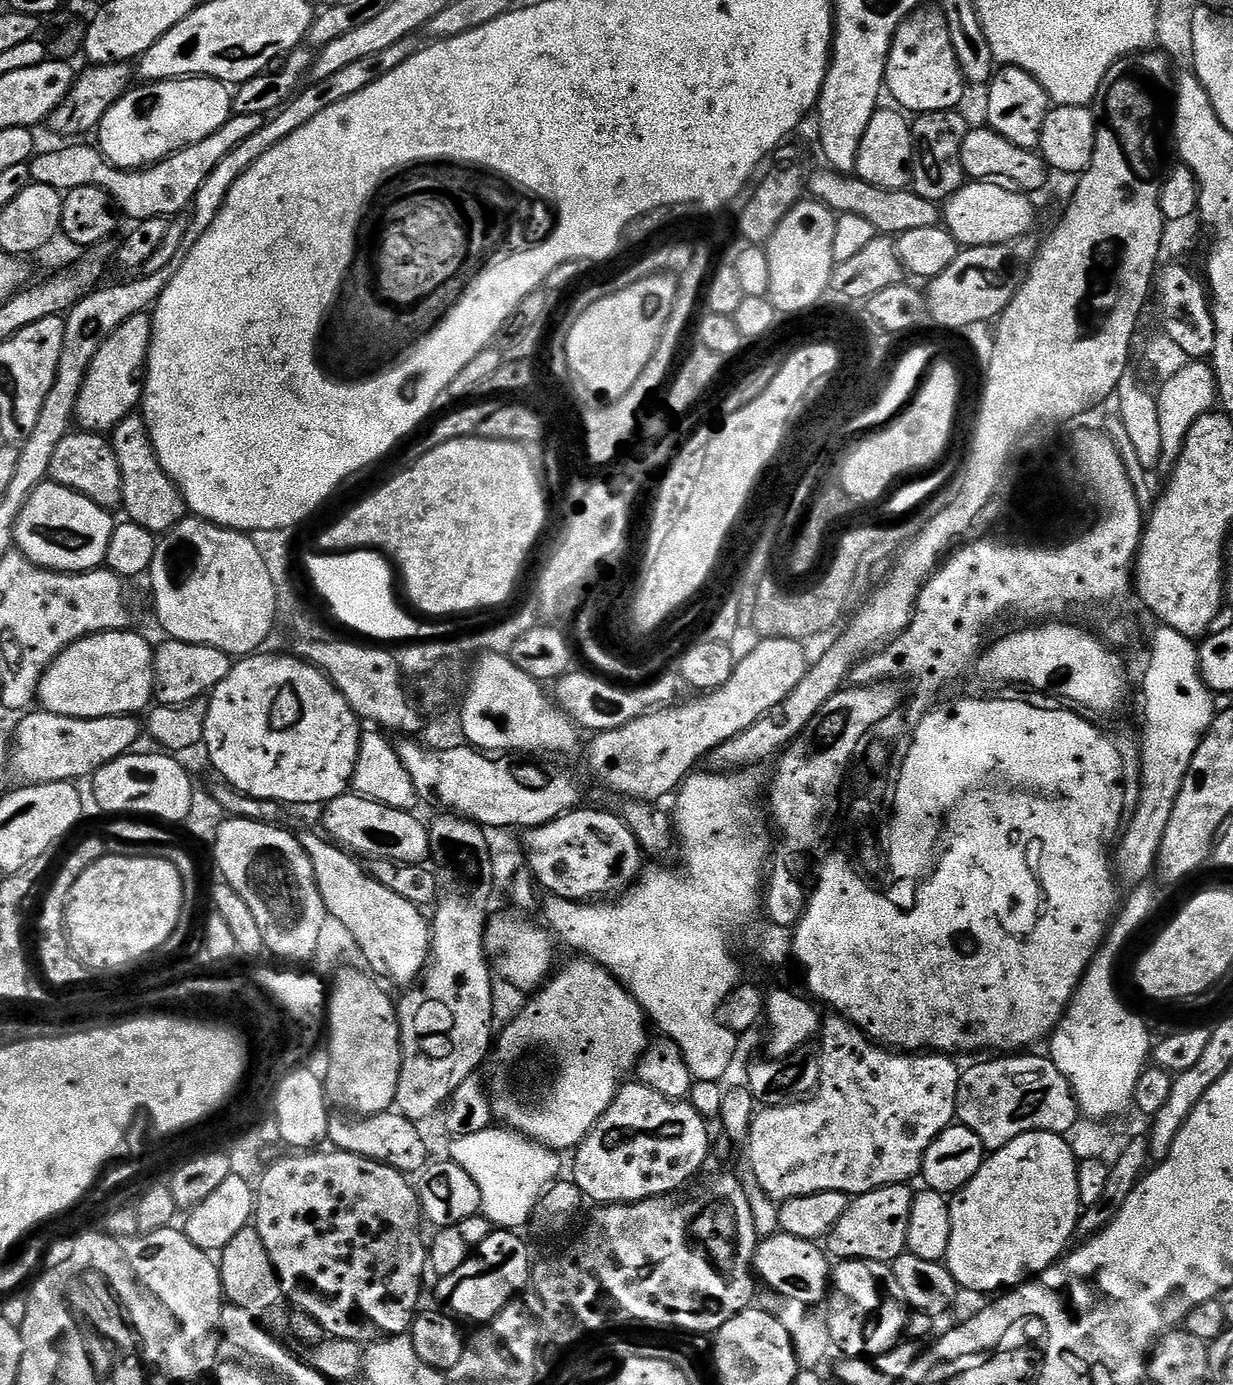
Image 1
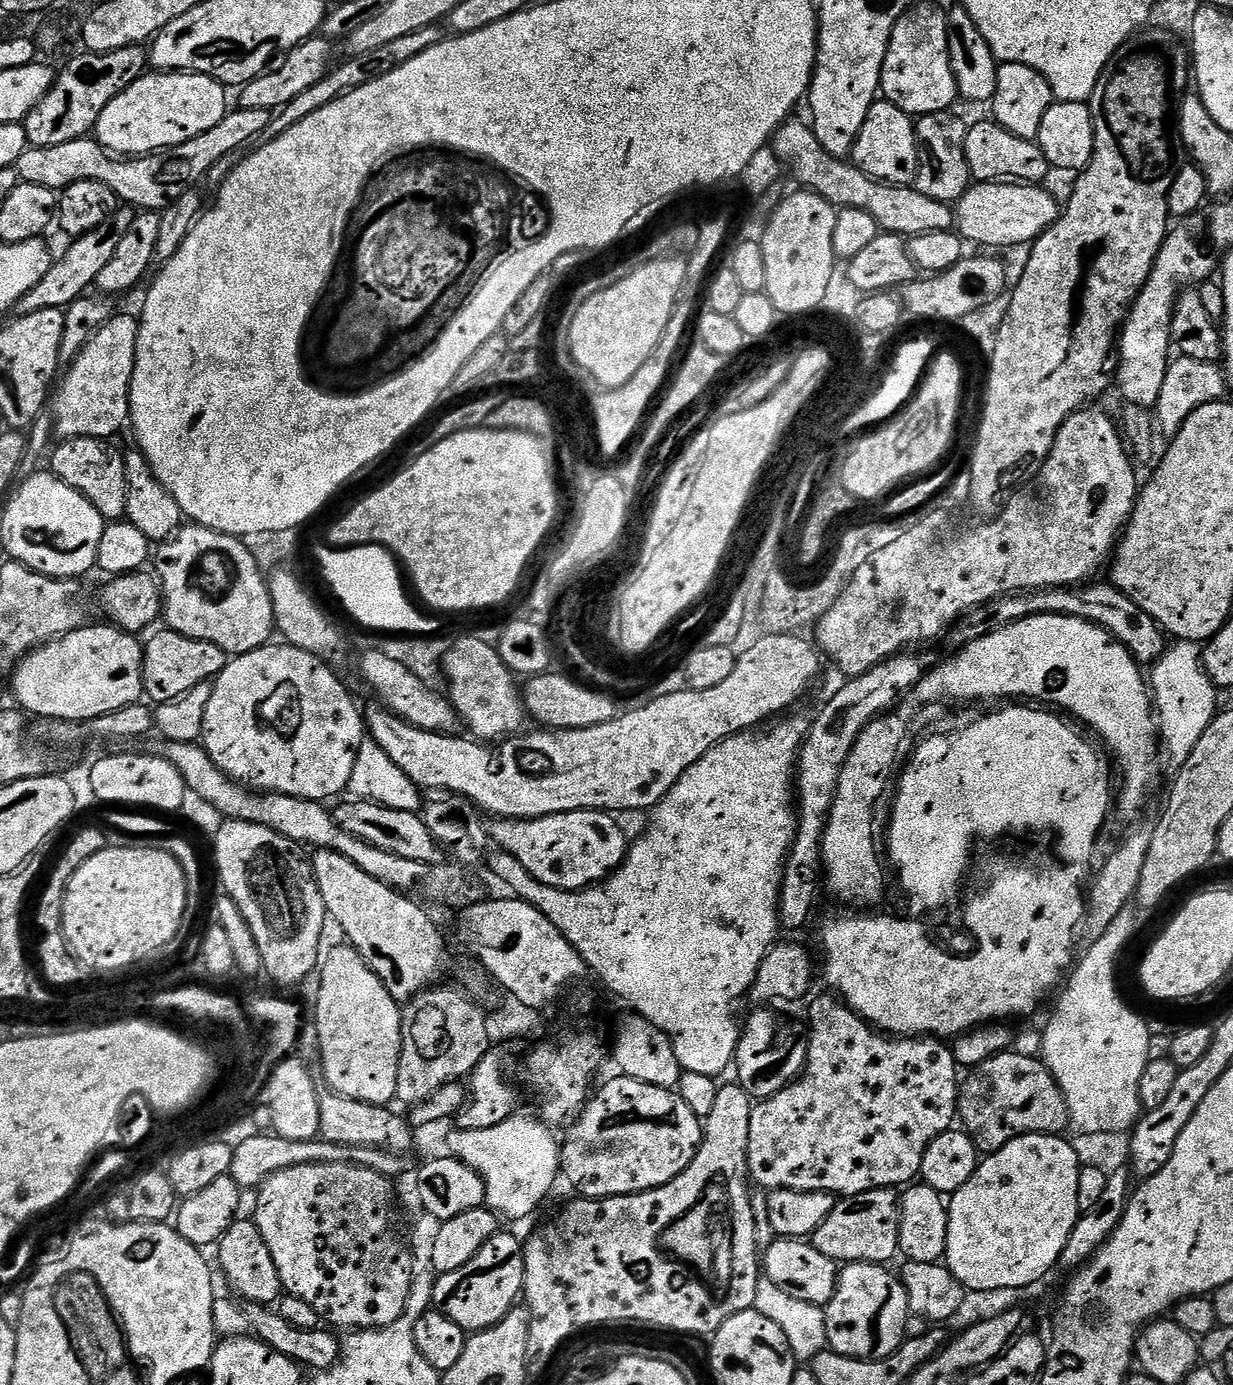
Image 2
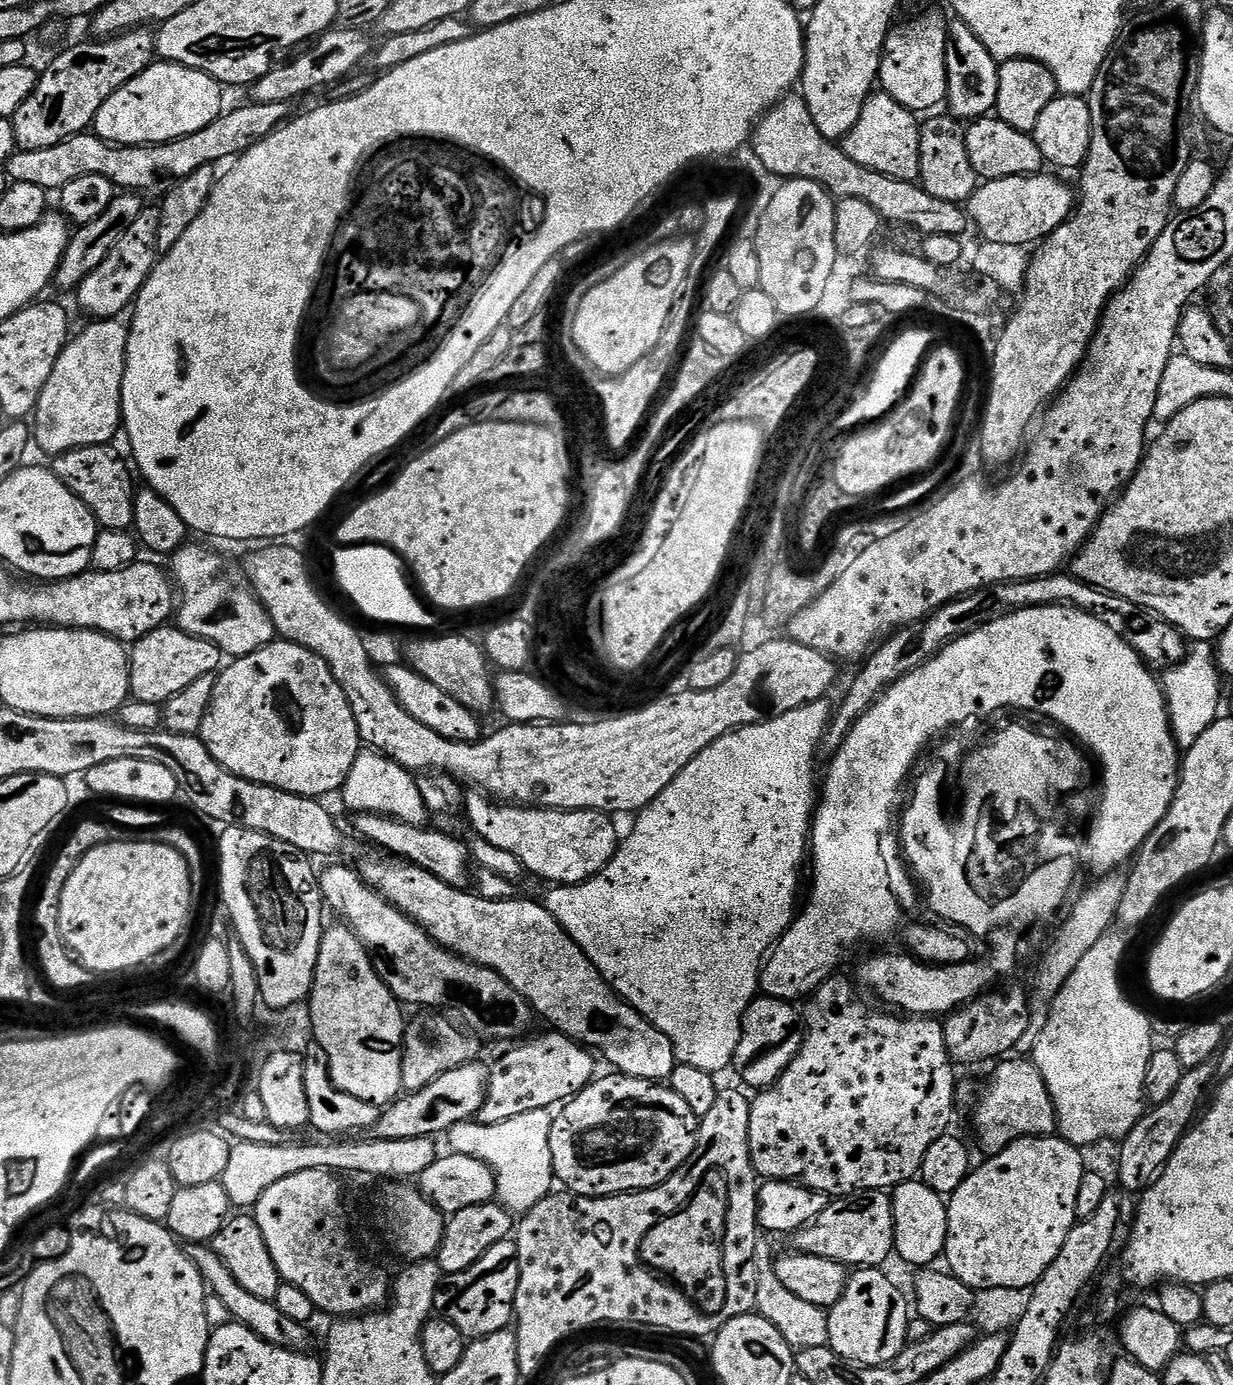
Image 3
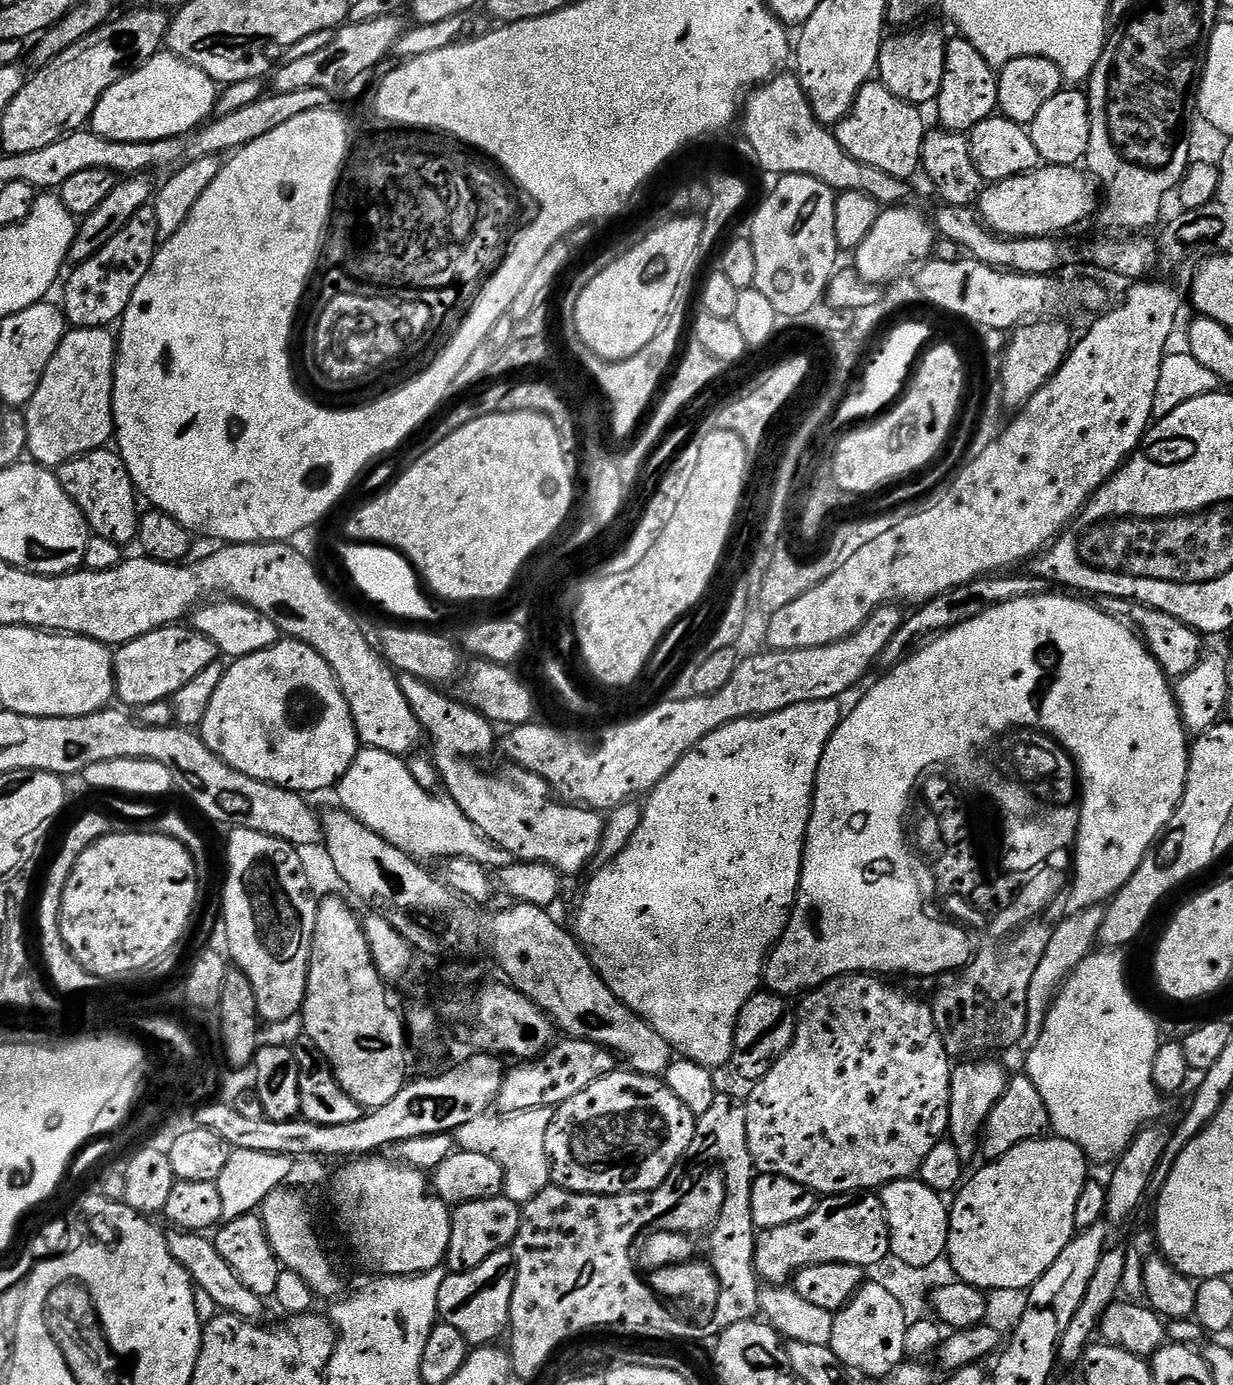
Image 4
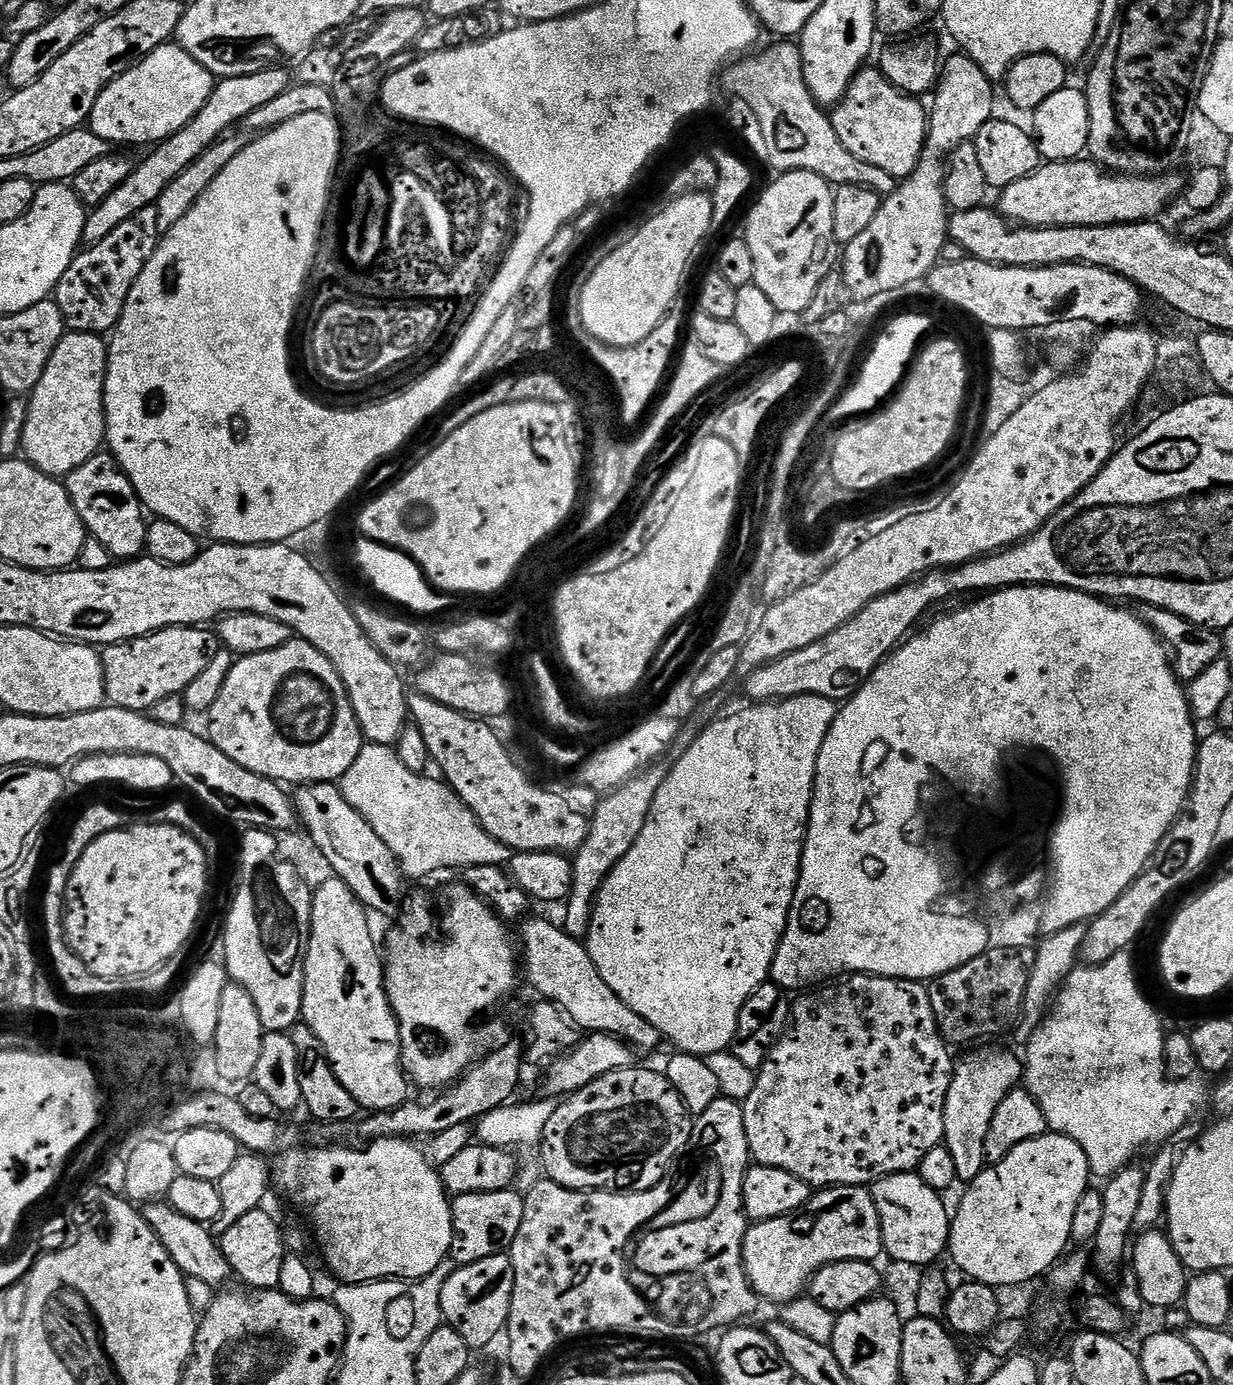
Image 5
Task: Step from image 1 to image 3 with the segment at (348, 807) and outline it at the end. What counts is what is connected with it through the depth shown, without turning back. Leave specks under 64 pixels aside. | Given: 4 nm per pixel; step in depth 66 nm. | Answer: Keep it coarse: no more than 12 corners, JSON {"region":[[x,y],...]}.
{"region":[[373,812],[356,832],[377,849],[470,884],[470,848],[429,826]]}

